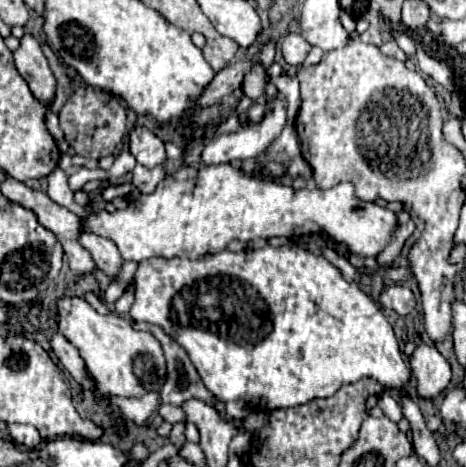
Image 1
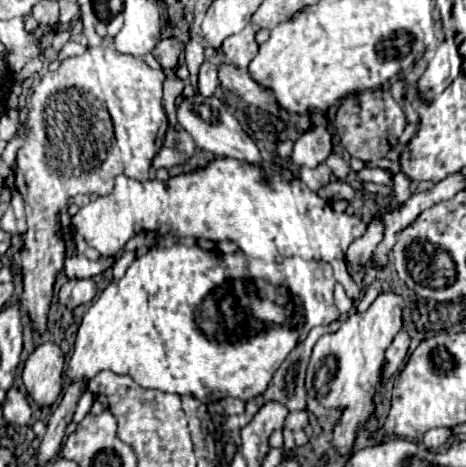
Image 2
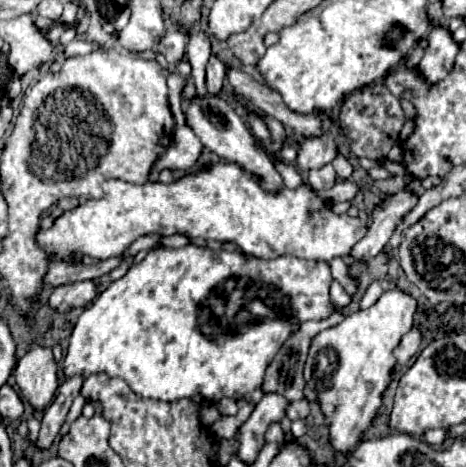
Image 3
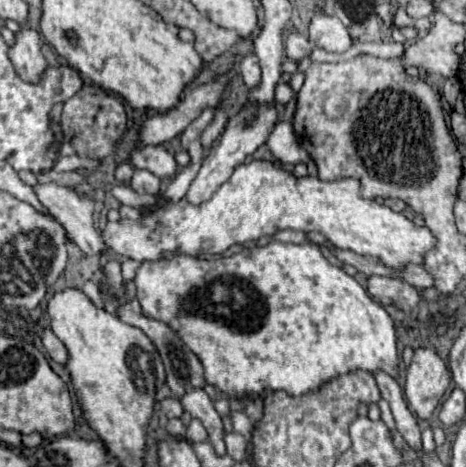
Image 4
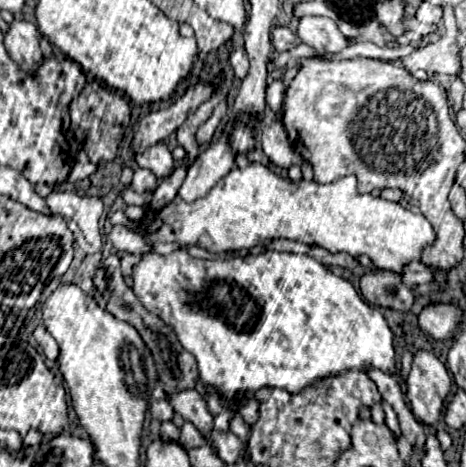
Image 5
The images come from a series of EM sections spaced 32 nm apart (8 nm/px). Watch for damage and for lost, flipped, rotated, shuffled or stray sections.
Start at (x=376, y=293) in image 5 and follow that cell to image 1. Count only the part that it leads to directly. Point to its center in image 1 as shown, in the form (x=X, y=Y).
(x=400, y=299)

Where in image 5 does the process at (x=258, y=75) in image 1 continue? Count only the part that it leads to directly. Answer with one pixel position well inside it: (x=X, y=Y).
(x=240, y=59)

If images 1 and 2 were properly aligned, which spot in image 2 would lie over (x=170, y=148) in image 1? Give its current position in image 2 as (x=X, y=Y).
(x=289, y=145)

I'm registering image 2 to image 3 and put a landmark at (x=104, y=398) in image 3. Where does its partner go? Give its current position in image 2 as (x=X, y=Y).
(x=112, y=393)

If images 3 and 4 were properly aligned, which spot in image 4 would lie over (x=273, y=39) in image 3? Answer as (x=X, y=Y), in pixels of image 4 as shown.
(x=186, y=37)

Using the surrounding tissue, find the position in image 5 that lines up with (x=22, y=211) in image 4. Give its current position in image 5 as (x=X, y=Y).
(x=34, y=223)

